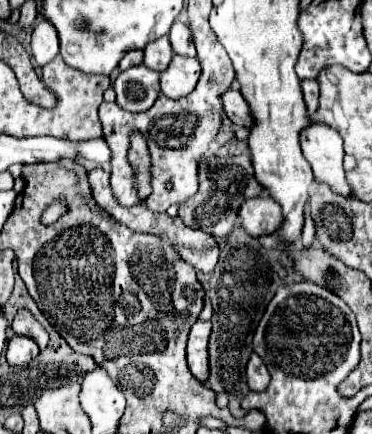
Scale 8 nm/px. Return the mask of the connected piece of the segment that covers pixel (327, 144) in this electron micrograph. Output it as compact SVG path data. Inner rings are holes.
M312 122L312 126L302 132L302 152L312 166L316 182L328 184L338 196L354 198L354 188L348 184L342 166L342 136L334 128Z

